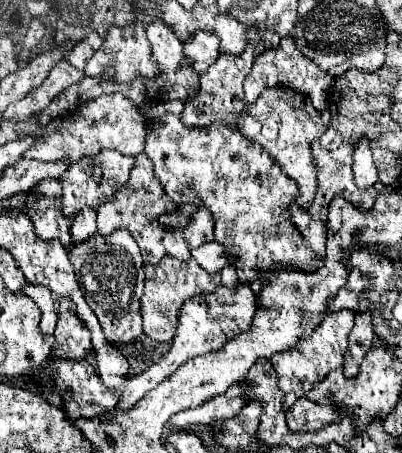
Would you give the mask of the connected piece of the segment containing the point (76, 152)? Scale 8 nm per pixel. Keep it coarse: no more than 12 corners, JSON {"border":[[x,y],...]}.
{"border":[[119,92],[61,118],[23,158],[73,164],[143,152],[145,120]]}

